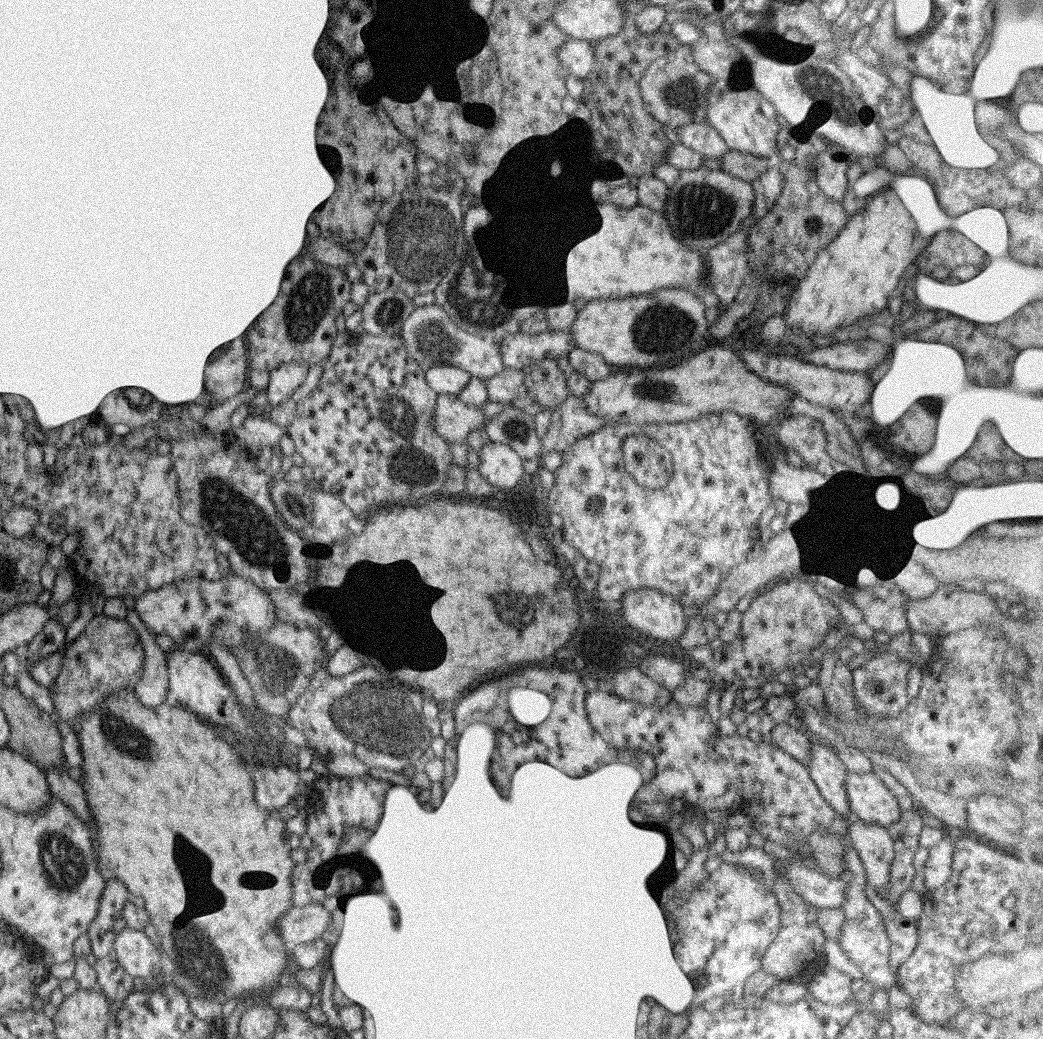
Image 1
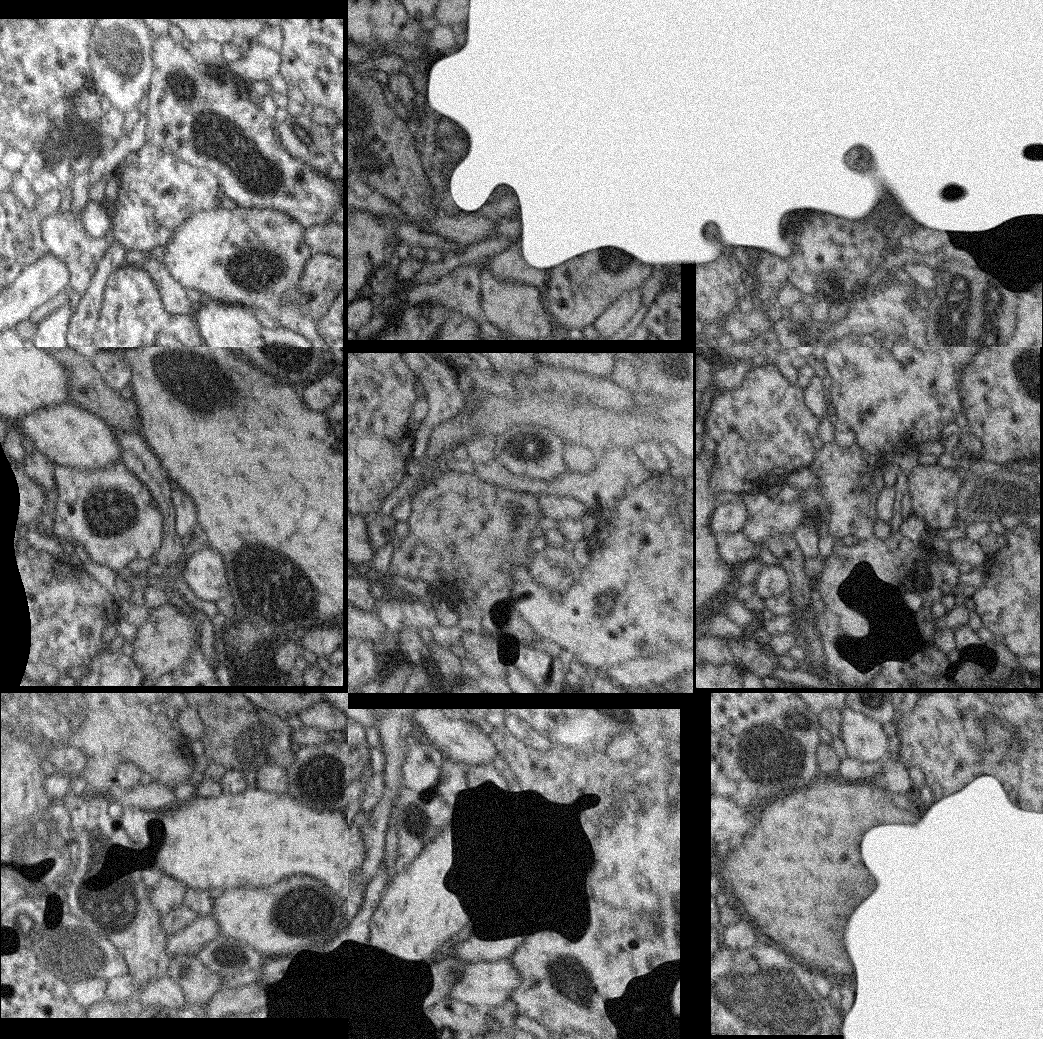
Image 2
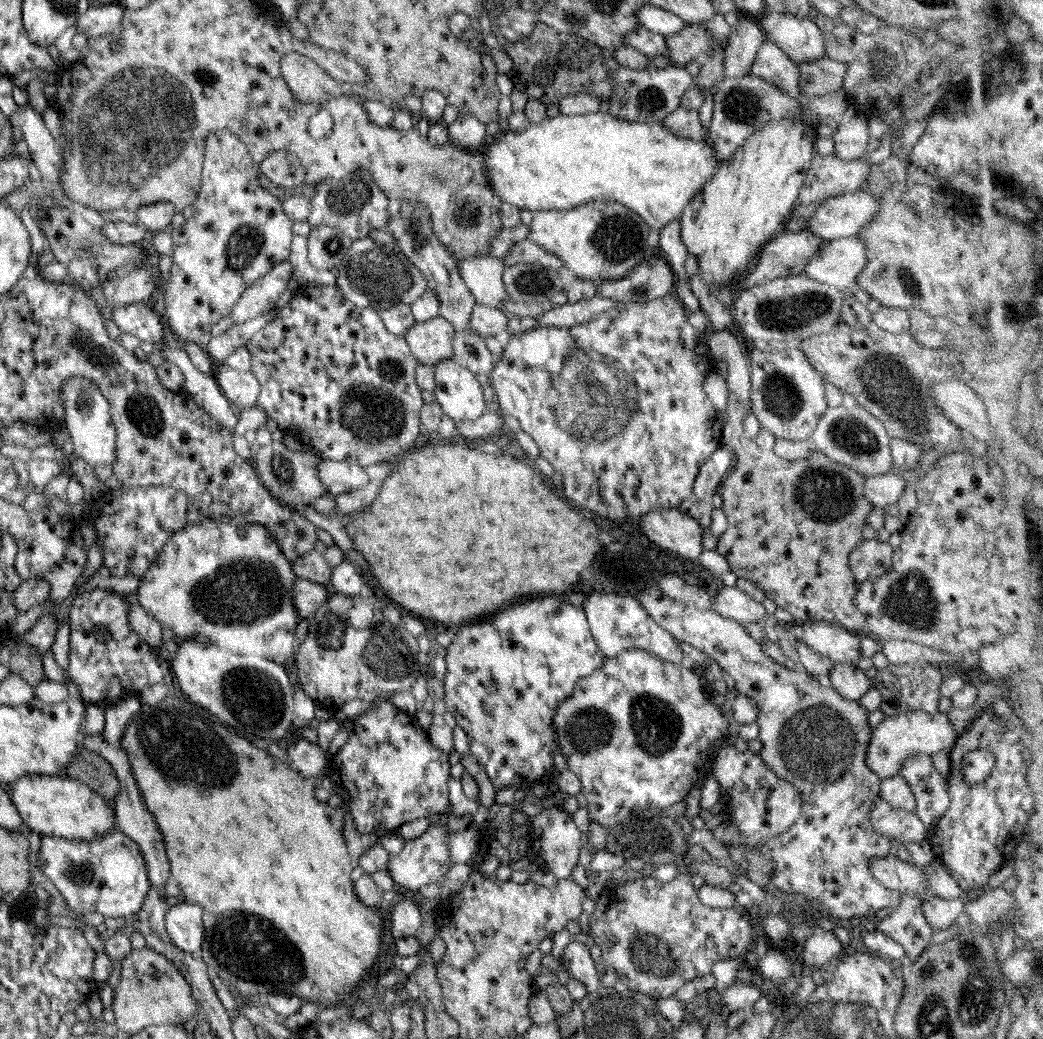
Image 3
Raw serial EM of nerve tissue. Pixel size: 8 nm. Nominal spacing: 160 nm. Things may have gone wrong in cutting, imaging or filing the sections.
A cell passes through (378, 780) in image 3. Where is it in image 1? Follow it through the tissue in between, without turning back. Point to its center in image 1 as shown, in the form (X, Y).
(335, 805)

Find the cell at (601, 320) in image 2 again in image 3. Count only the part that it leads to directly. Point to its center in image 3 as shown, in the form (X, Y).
(262, 297)

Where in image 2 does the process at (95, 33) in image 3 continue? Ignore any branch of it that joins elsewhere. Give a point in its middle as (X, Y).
(458, 9)

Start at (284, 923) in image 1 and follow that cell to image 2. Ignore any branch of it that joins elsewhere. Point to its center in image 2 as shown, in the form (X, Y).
(727, 519)

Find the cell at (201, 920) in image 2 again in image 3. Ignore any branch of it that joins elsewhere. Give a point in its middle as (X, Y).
(527, 252)

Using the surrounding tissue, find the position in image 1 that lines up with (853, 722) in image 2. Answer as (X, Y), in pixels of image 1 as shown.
(498, 450)

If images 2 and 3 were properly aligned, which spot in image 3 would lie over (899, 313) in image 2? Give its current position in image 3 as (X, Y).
(867, 990)

